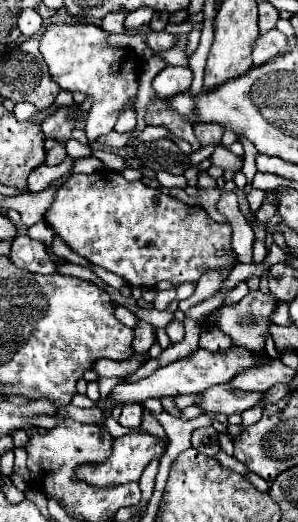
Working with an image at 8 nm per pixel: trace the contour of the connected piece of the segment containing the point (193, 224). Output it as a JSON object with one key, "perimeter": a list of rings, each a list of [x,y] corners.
{"perimeter":[[[111,170],[69,176],[57,190],[55,202],[47,210],[45,220],[55,230],[55,234],[71,250],[75,250],[75,254],[121,276],[129,286],[154,289],[161,280],[169,280],[173,286],[183,282],[197,284],[207,272],[219,272],[221,278],[227,278],[239,262],[231,246],[231,226],[227,222],[217,224],[203,208],[187,206],[169,194],[163,194],[159,188],[145,186],[141,180],[127,182],[119,172]]]}

